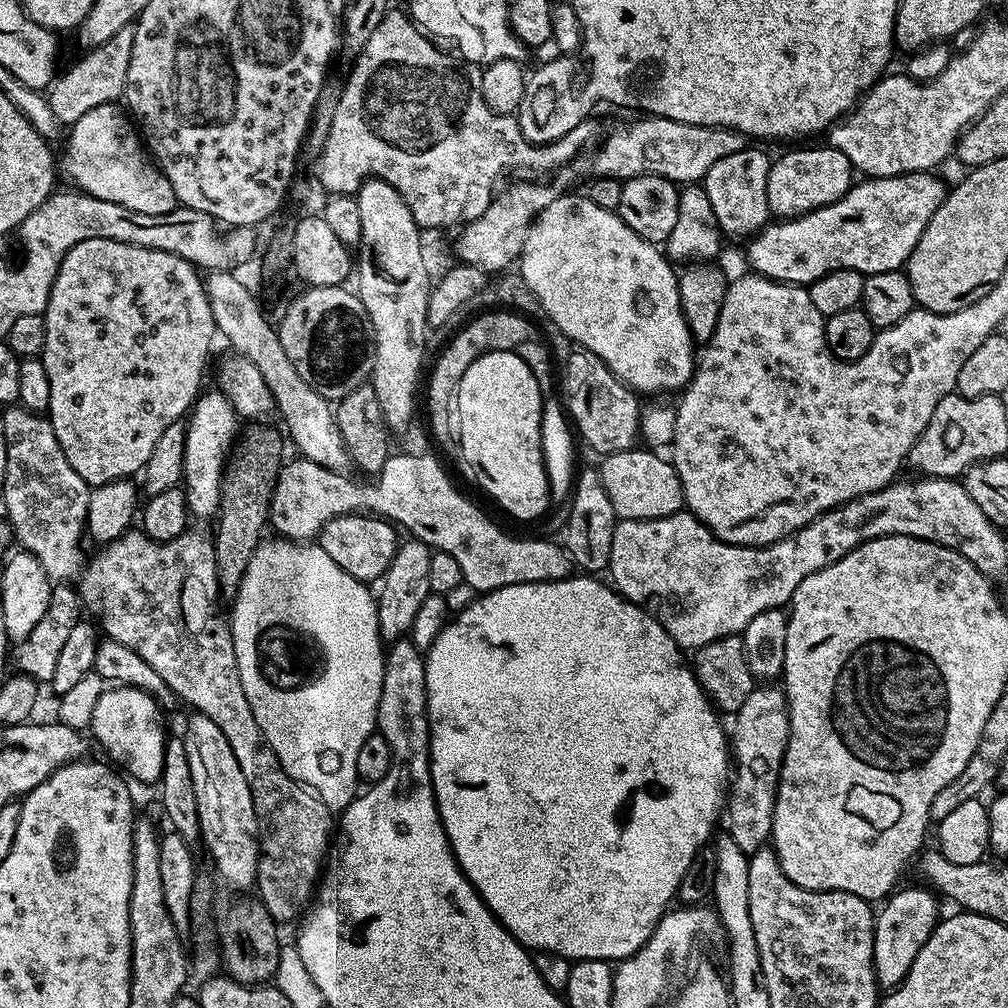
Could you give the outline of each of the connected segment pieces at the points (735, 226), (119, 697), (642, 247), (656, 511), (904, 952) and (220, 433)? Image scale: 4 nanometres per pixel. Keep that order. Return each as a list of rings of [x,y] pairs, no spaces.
[[[745,146],[738,150],[738,154],[726,154],[726,158],[718,158],[718,162],[706,170],[702,186],[706,190],[706,198],[710,198],[710,206],[714,206],[714,218],[718,218],[718,226],[725,237],[751,238],[769,223],[766,178],[771,165],[770,156],[762,149]]]
[[[112,686],[102,694],[102,698],[98,698],[98,706],[94,706],[91,739],[96,739],[108,751],[107,759],[113,765],[121,764],[116,766],[123,769],[133,781],[136,779],[144,784],[155,785],[162,774],[166,743],[162,717],[161,708],[150,693],[127,686]]]
[[[572,194],[560,195],[557,200],[550,202],[550,206],[546,206],[546,210],[542,210],[542,214],[536,216],[536,220],[528,231],[524,249],[520,251],[518,275],[524,279],[526,286],[530,286],[530,290],[534,290],[534,294],[538,294],[538,302],[542,302],[544,307],[544,316],[556,323],[557,330],[562,335],[569,336],[573,340],[571,342],[573,345],[598,354],[598,358],[602,358],[602,362],[606,362],[609,370],[622,383],[627,384],[633,392],[645,394],[644,392],[674,391],[673,393],[675,393],[677,390],[683,389],[688,381],[691,380],[692,373],[696,371],[698,356],[695,351],[692,353],[694,341],[690,330],[686,326],[686,318],[678,298],[678,282],[676,281],[678,272],[674,267],[673,261],[669,260],[667,255],[657,245],[651,244],[649,240],[642,238],[638,234],[634,234],[634,230],[630,230],[630,226],[626,226],[624,219],[616,212],[602,210],[602,206],[594,206],[594,202],[590,202],[587,195],[568,195]]]
[[[633,446],[624,452],[609,452],[598,464],[600,481],[610,494],[610,506],[620,520],[653,520],[669,516],[684,508],[684,491],[671,459],[652,450]]]
[[[901,887],[899,890],[893,891],[883,901],[884,909],[881,912],[879,909],[876,916],[872,961],[876,963],[876,982],[881,989],[891,990],[902,983],[910,966],[914,966],[914,958],[918,958],[918,950],[922,950],[922,946],[926,946],[930,934],[936,929],[937,923],[941,919],[941,901],[938,899],[937,893],[927,887],[919,887]]]
[[[219,390],[207,392],[197,396],[196,403],[192,405],[186,420],[188,433],[182,487],[184,497],[188,500],[189,513],[195,519],[197,516],[200,520],[210,519],[211,521],[219,510],[221,480],[224,479],[226,461],[233,447],[232,439],[236,436],[236,440],[238,436],[238,430],[236,434],[238,417],[223,392]]]

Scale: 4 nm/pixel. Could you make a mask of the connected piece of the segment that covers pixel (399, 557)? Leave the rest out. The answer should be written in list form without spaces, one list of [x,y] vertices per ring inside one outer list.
[[[411,538],[397,543],[396,553],[385,570],[382,583],[378,588],[378,603],[376,613],[378,614],[378,626],[380,627],[380,639],[384,642],[403,640],[411,633],[414,626],[414,618],[422,607],[422,602],[433,593],[430,586],[430,558],[433,549],[420,540]]]

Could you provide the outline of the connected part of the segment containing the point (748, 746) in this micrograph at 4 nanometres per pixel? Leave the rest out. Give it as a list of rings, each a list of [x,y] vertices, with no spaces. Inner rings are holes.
[[[761,683],[750,694],[750,698],[746,698],[742,710],[734,713],[734,720],[736,760],[734,756],[734,775],[730,780],[730,795],[726,800],[726,834],[734,838],[734,843],[750,857],[765,848],[772,839],[776,791],[780,785],[780,771],[790,738],[788,695],[784,693],[783,687],[775,683]]]

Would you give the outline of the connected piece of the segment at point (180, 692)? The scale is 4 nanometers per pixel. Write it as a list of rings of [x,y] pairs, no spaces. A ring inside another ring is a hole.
[[[129,530],[120,537],[119,540],[111,540],[109,544],[103,545],[99,549],[100,552],[88,565],[84,568],[84,573],[80,576],[80,584],[78,583],[78,591],[80,599],[85,605],[93,604],[100,611],[99,625],[107,639],[116,640],[124,646],[128,646],[130,650],[134,650],[138,657],[148,662],[154,668],[155,673],[166,682],[170,689],[173,690],[177,698],[185,705],[189,704],[192,710],[199,715],[210,718],[210,722],[216,723],[218,730],[222,730],[222,734],[226,734],[226,742],[230,742],[230,750],[234,750],[234,758],[238,758],[238,766],[242,769],[242,774],[246,778],[246,786],[250,786],[250,798],[254,798],[254,814],[258,818],[258,830],[260,831],[260,861],[256,867],[255,891],[258,893],[258,899],[272,919],[277,925],[284,926],[292,919],[299,917],[301,913],[309,907],[310,901],[314,896],[314,889],[317,887],[318,881],[322,875],[322,865],[325,863],[330,847],[330,841],[334,836],[334,812],[322,803],[319,796],[311,788],[304,787],[288,773],[288,771],[280,765],[279,758],[276,757],[276,751],[272,749],[267,738],[264,736],[264,728],[261,721],[256,719],[254,710],[250,706],[250,702],[246,698],[246,690],[240,684],[240,669],[238,668],[238,660],[234,654],[234,642],[232,641],[232,630],[227,619],[220,617],[220,604],[216,599],[221,599],[222,593],[219,586],[218,570],[215,569],[215,546],[213,537],[207,532],[192,532],[193,530],[185,530],[178,538],[174,538],[170,542],[158,542],[151,540],[143,530]]]

